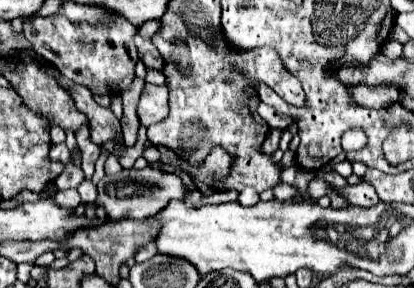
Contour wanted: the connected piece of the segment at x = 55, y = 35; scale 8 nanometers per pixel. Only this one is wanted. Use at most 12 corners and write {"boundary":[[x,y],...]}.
{"boundary":[[24,24],[34,50],[94,94],[130,88],[136,26]]}

